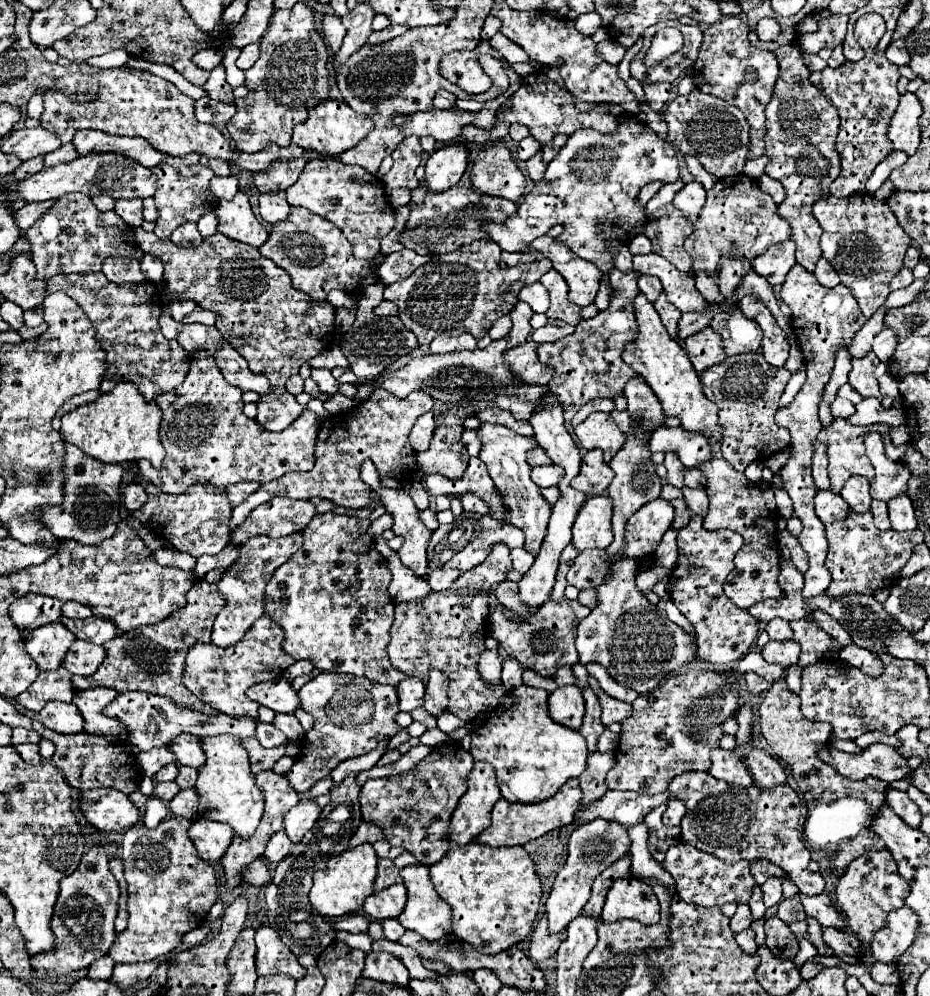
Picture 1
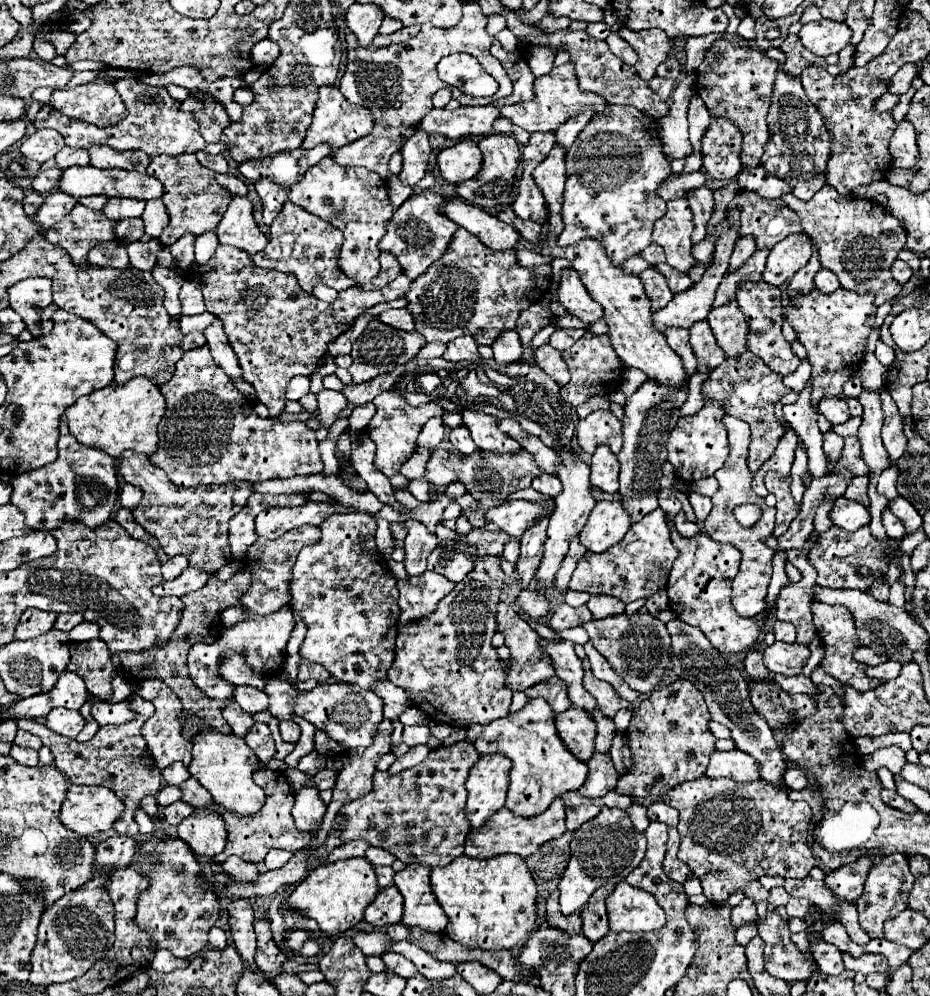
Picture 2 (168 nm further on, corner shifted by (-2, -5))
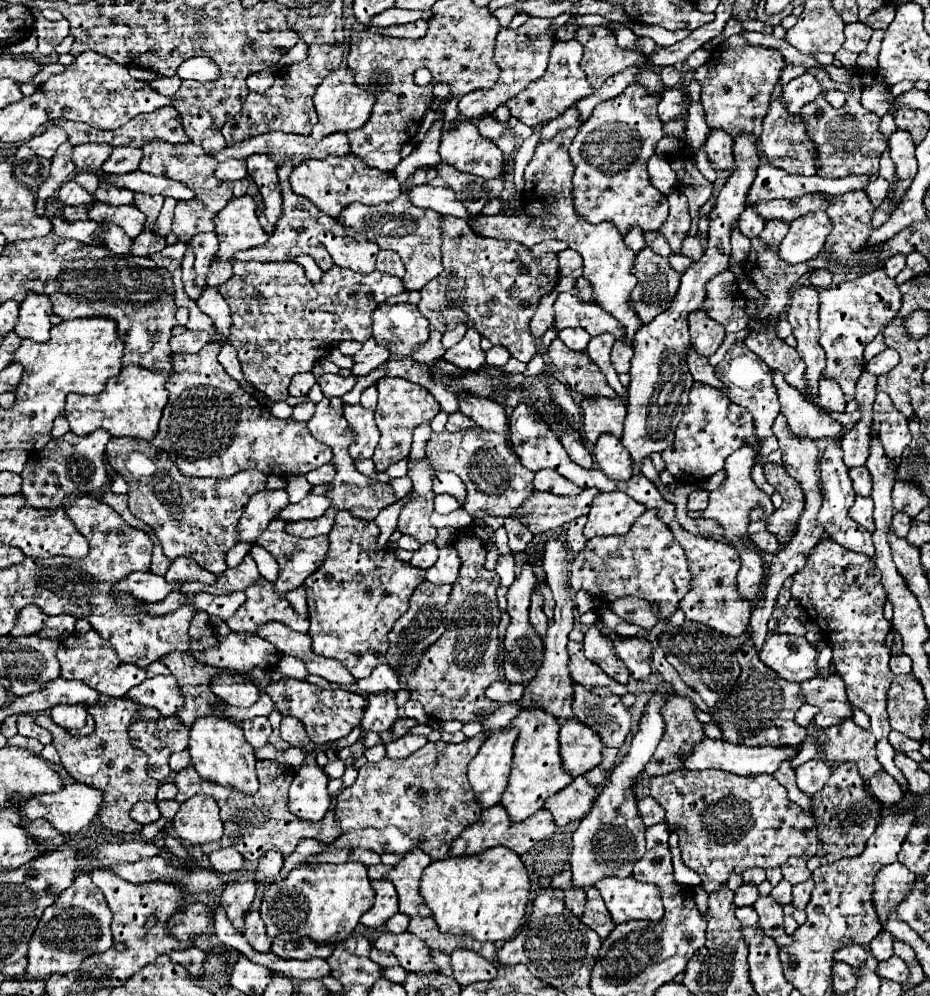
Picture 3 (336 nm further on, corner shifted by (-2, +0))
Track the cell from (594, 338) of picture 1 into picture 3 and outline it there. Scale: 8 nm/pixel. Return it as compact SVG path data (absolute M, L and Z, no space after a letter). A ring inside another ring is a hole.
M633 227L633 229L625 235L625 245L627 245L631 251L635 251L635 253L639 253L641 249L645 249L647 245L645 245L645 239L643 239L643 231L641 231L639 227Z

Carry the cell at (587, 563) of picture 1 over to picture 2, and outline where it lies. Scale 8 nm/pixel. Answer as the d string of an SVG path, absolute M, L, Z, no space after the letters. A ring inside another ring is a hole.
M657 508L645 518L641 518L639 522L635 522L633 528L625 534L625 538L619 544L611 546L601 554L587 552L577 564L569 588L587 594L609 594L629 604L639 598L649 598L655 592L667 588L669 572L677 556L679 552L675 550L669 538L667 516L661 508Z

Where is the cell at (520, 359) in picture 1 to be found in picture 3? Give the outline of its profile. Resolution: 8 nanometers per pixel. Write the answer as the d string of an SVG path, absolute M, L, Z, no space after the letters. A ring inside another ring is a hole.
M555 339L547 355L555 369L565 377L567 385L573 391L579 391L583 395L603 395L609 399L621 399L609 385L605 375L599 371L599 367L587 357L583 351L571 351L567 349L559 339Z

